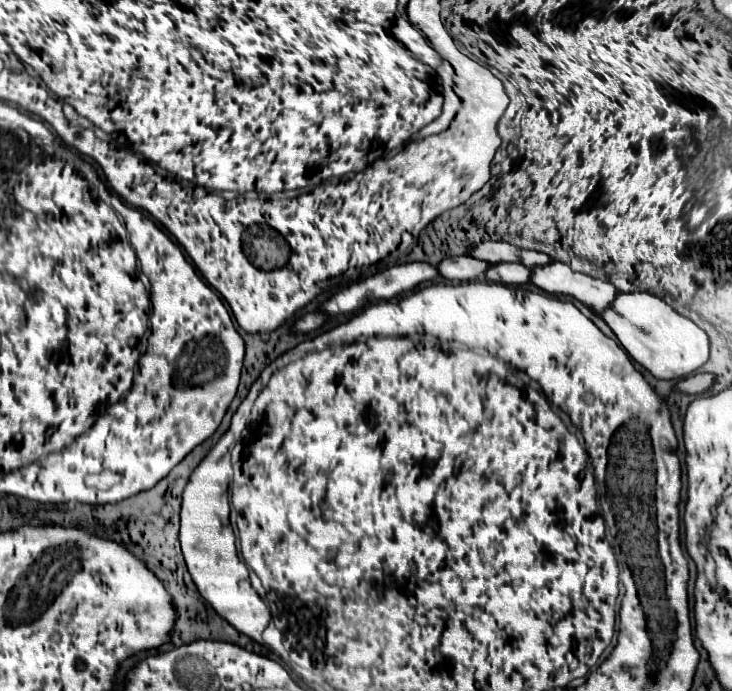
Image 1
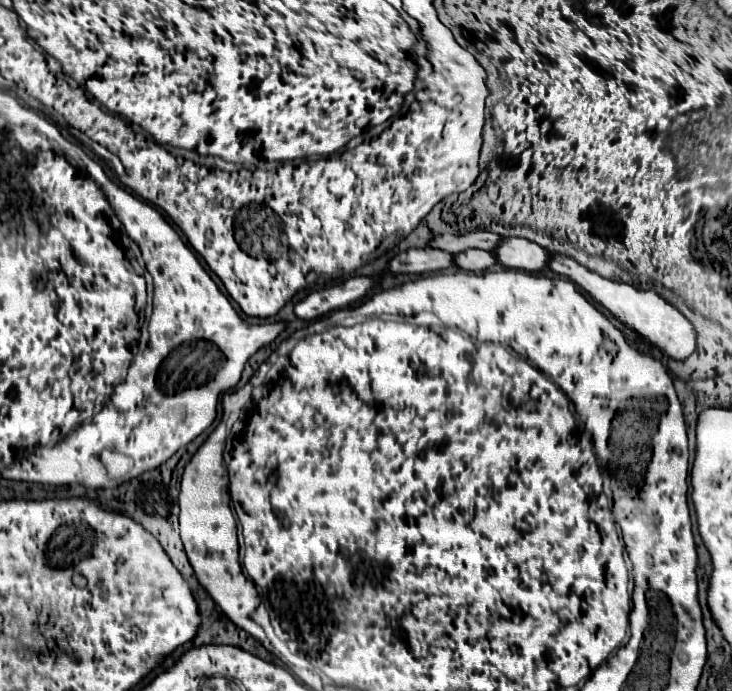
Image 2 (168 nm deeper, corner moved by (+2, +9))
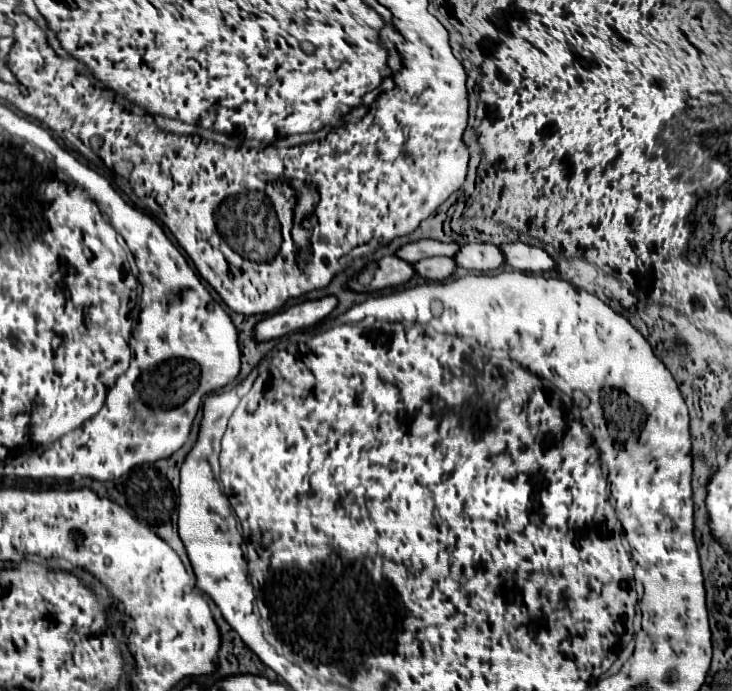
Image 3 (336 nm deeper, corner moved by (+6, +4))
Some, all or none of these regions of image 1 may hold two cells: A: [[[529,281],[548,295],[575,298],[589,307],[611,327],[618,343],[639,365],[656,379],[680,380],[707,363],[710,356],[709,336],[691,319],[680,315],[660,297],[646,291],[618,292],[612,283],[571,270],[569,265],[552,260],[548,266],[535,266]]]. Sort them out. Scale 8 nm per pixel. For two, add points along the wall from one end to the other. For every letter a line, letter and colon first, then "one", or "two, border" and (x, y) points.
A: two, border (618, 292), (608, 306), (599, 314)

